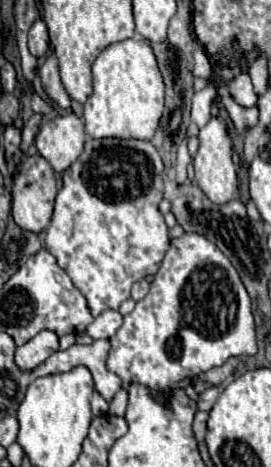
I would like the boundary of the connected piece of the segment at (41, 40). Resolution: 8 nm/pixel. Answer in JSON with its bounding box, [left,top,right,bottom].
[28,19,50,57]

